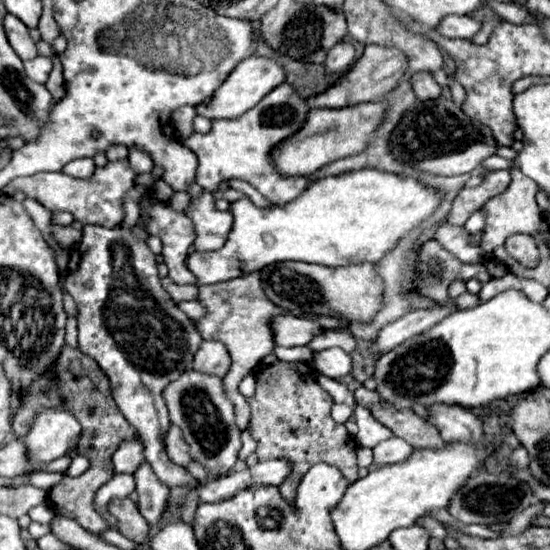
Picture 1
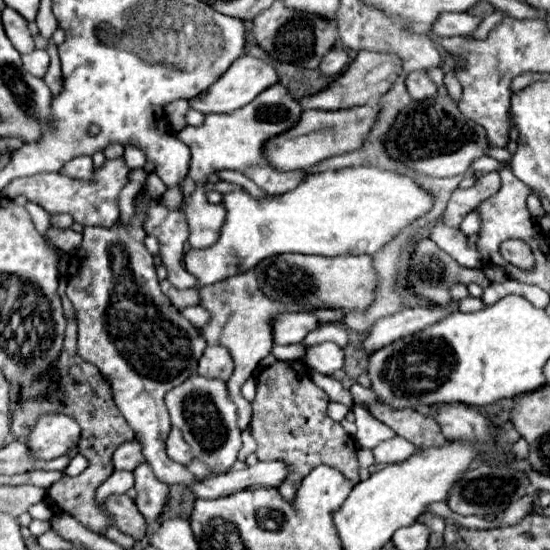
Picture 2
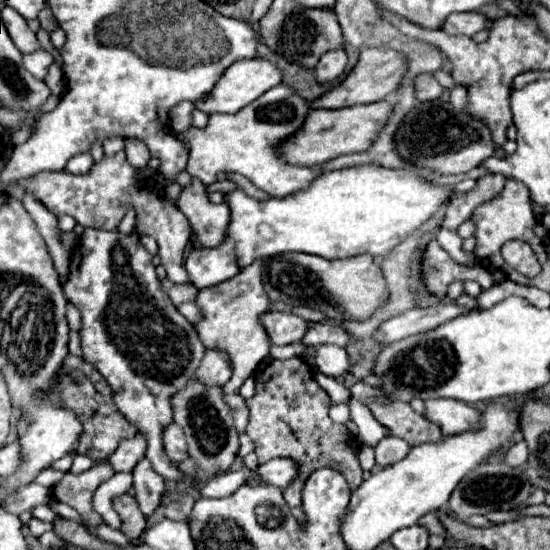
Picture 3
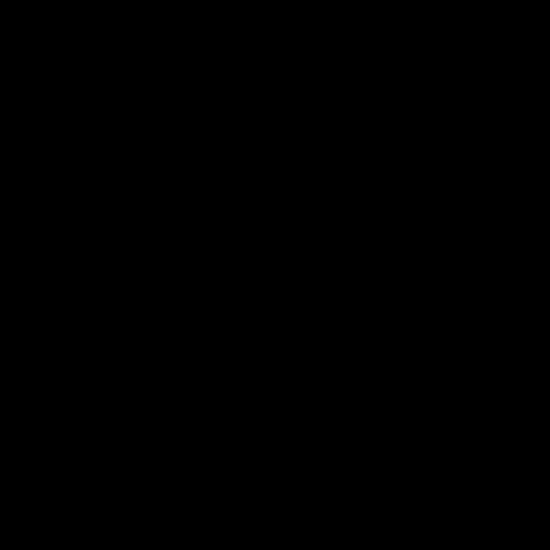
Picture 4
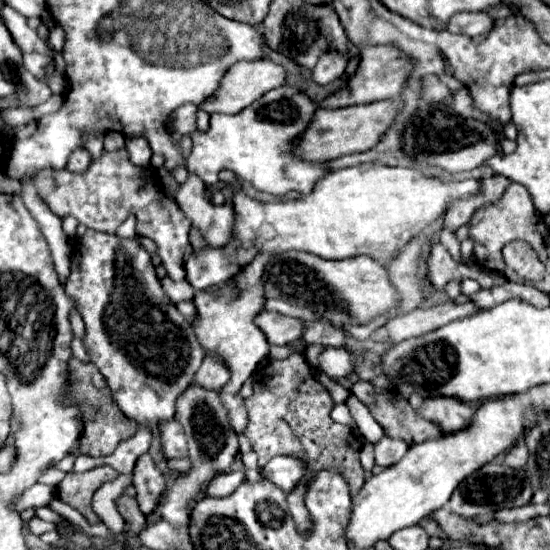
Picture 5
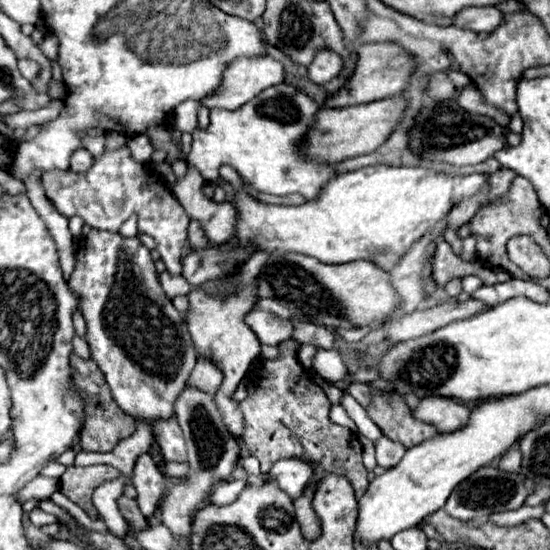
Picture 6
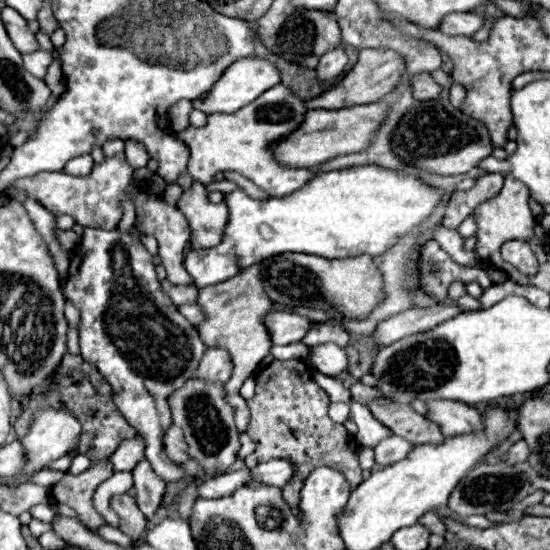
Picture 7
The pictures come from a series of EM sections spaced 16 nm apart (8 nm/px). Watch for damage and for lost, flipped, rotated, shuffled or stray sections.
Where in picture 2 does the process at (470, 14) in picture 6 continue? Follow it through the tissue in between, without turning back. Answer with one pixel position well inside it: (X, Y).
(447, 24)

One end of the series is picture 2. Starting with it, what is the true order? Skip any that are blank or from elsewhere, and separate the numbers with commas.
2, 1, 7, 3, 5, 6

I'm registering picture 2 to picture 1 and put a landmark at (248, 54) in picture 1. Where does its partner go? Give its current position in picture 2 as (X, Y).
(243, 53)

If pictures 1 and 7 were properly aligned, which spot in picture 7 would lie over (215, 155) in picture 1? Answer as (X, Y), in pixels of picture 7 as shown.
(208, 147)

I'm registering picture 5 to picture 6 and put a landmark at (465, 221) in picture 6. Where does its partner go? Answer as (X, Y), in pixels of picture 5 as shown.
(461, 225)

